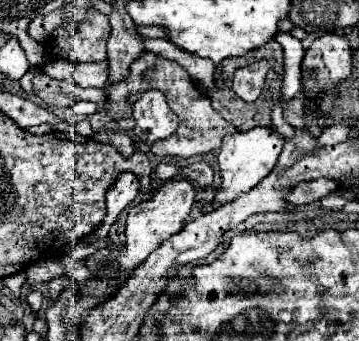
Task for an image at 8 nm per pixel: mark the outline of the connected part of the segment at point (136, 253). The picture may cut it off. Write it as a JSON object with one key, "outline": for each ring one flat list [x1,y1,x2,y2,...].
{"outline":[[167,180,159,190,155,190,153,198,143,200,141,204,135,204,127,214,127,244,121,250,113,252,113,262,123,272,133,272,167,236,173,236,183,228,185,218,189,216,191,208,195,204,195,186,189,184,189,180]]}

